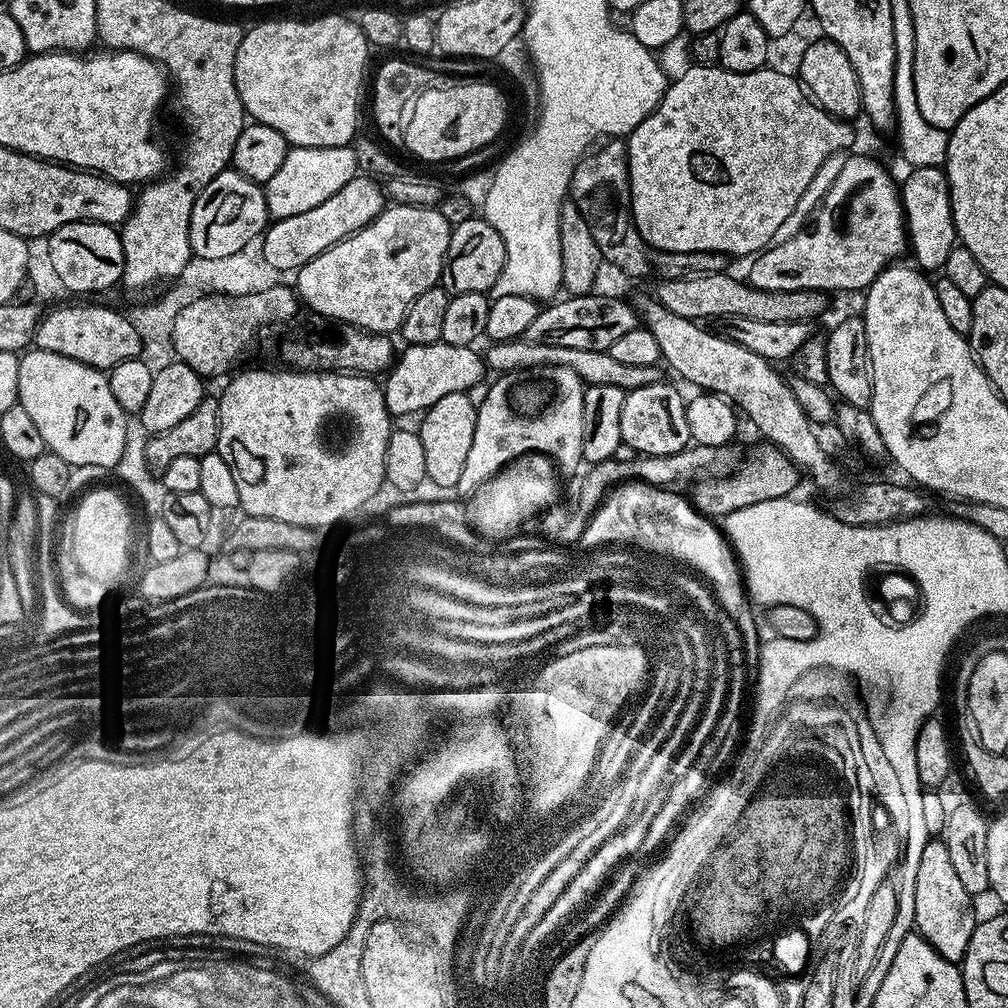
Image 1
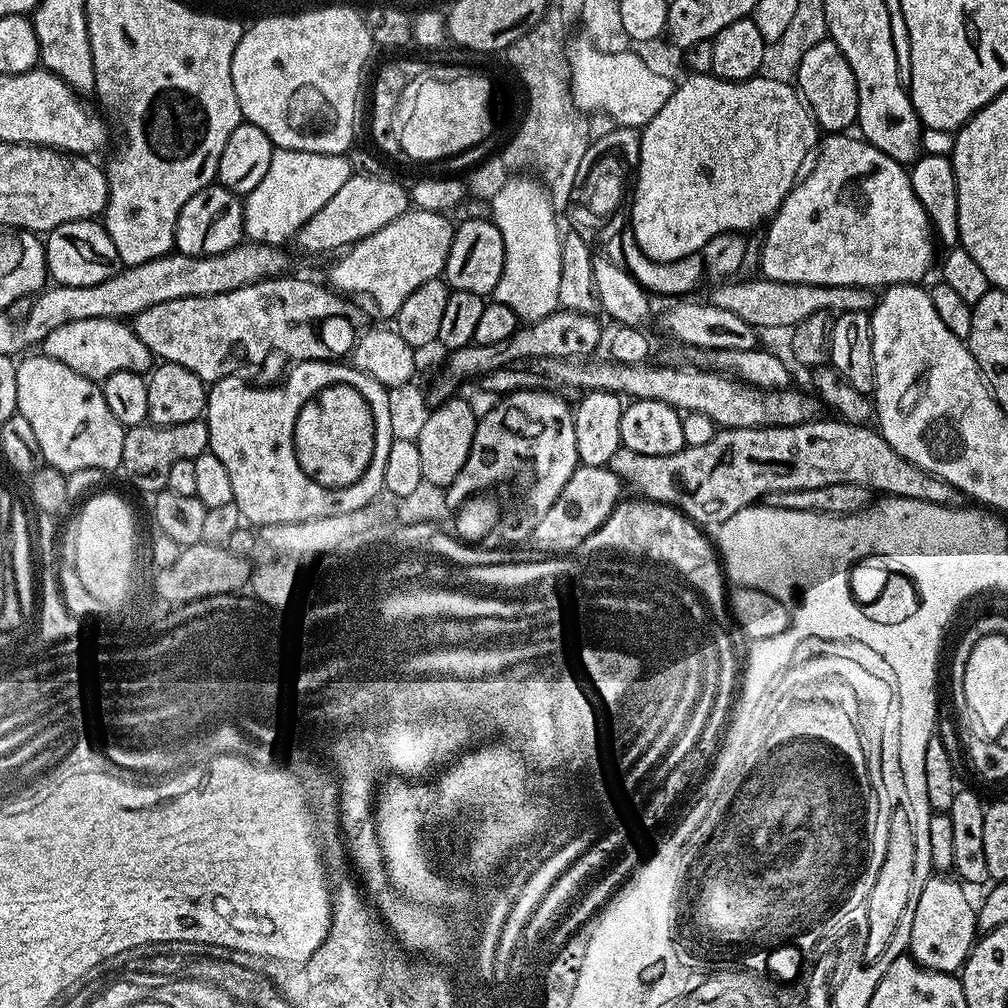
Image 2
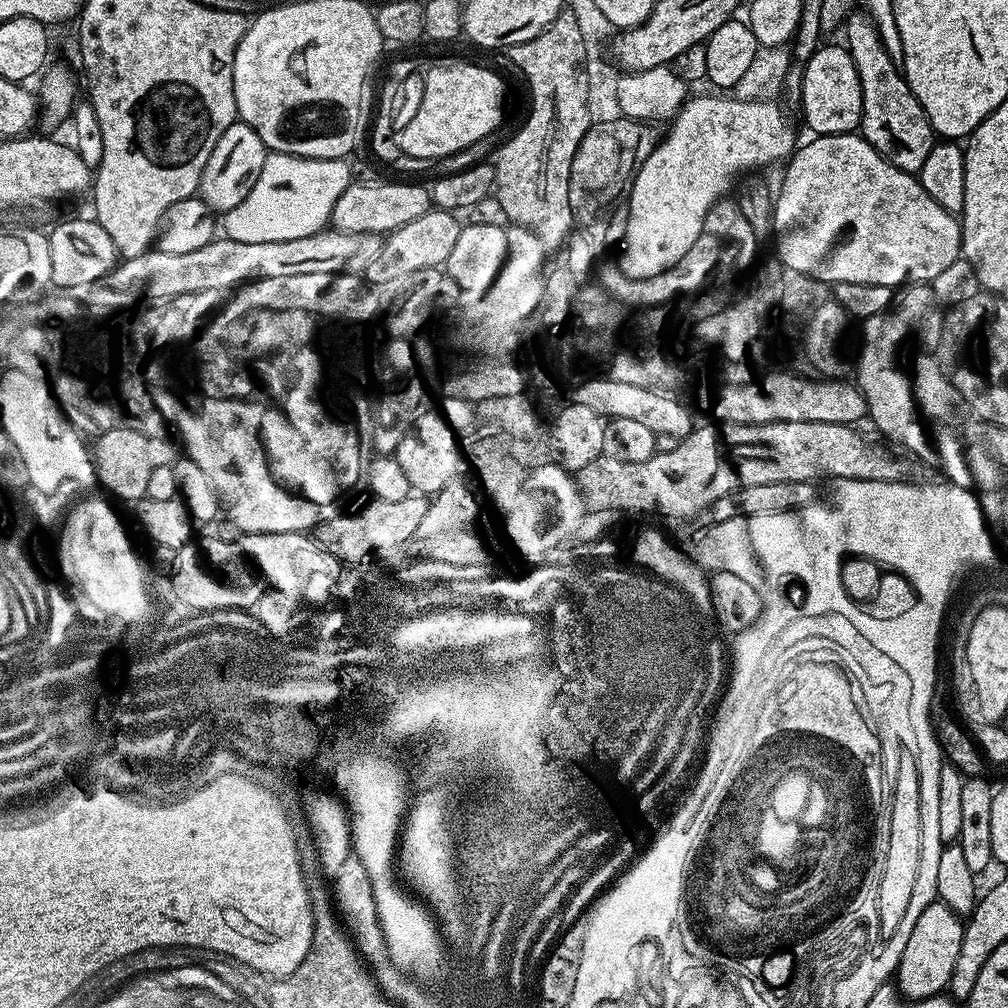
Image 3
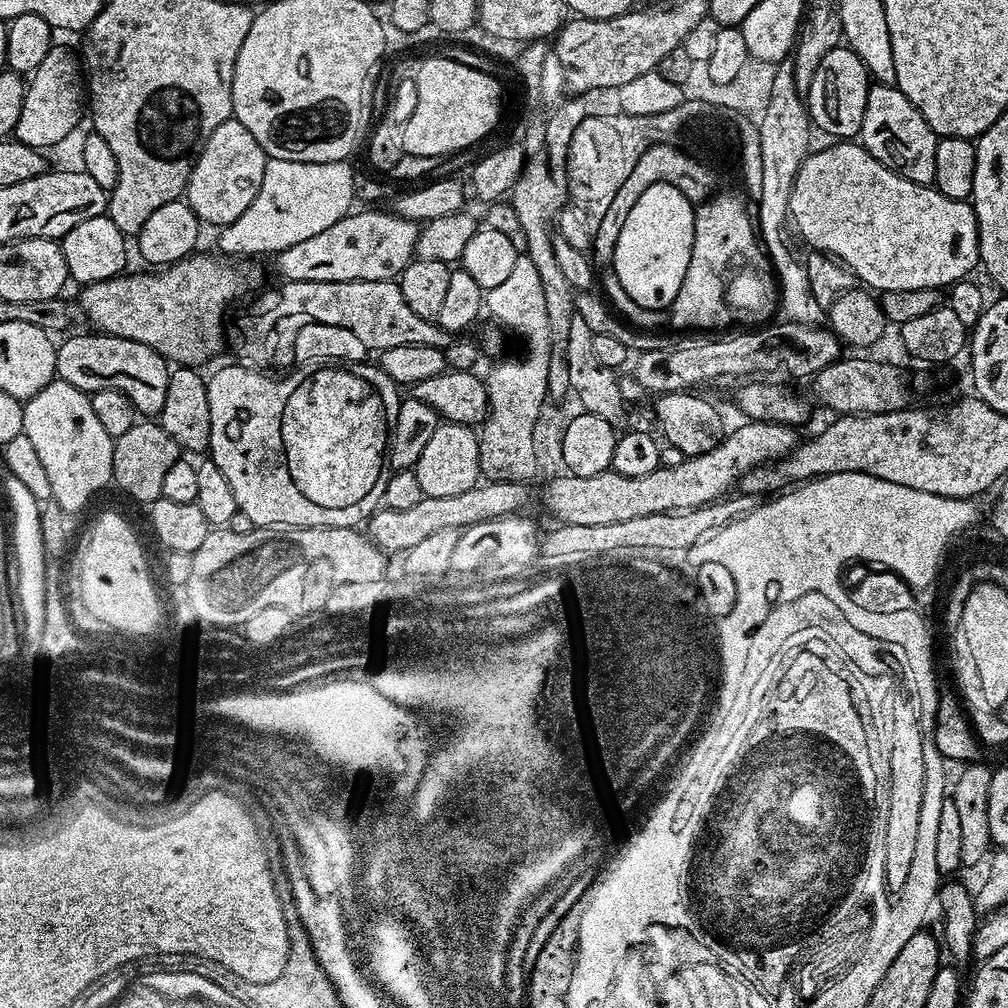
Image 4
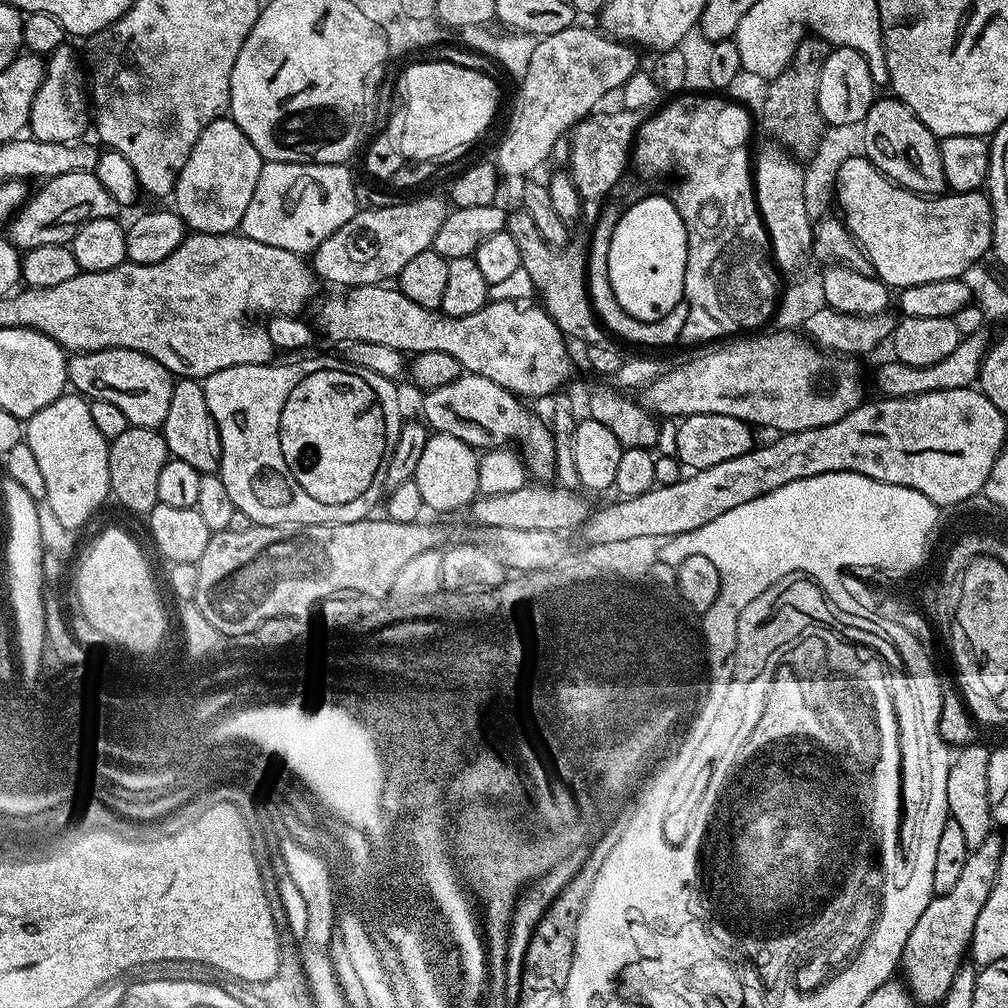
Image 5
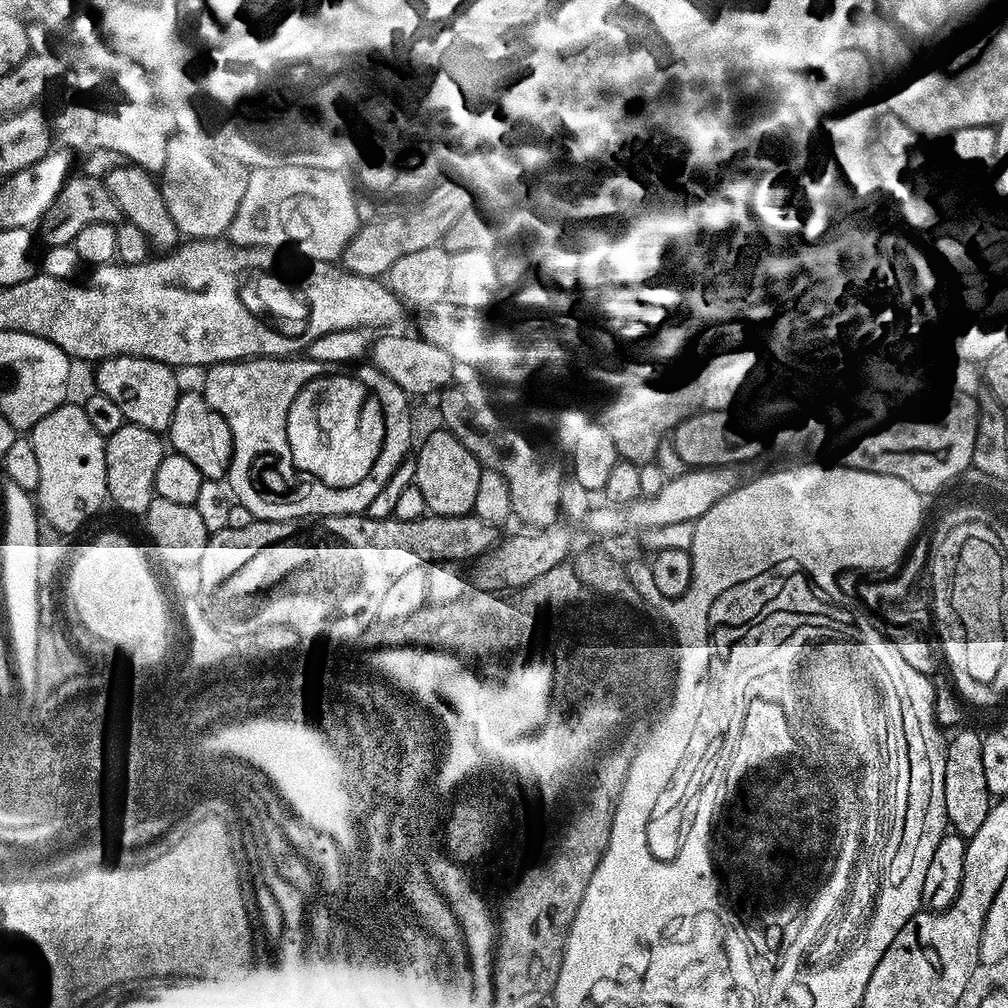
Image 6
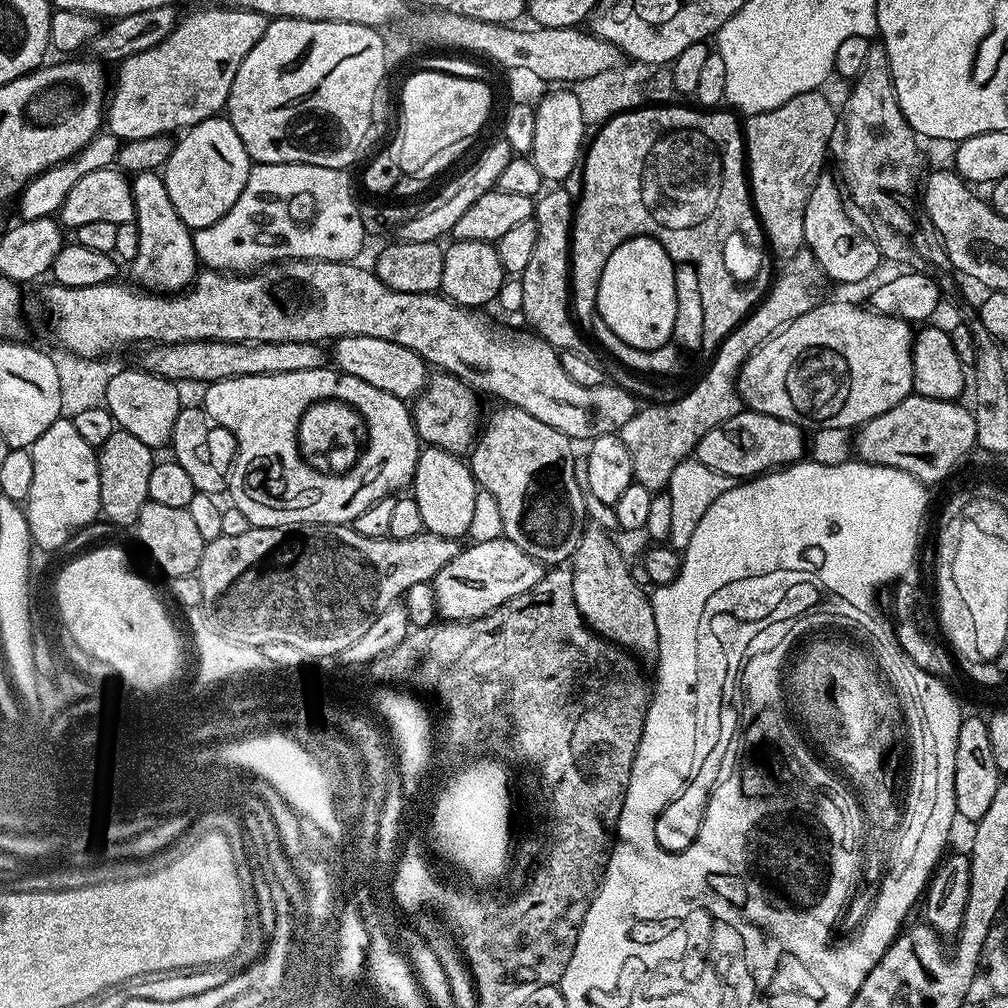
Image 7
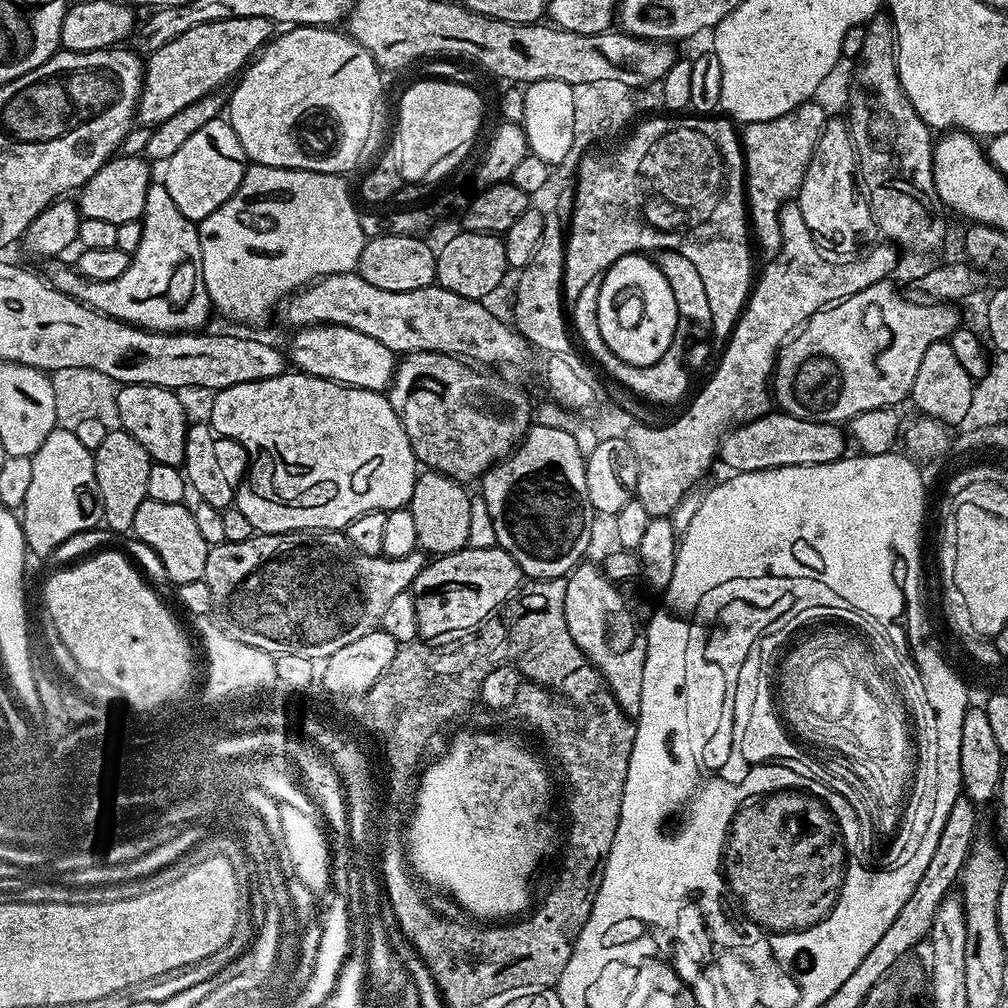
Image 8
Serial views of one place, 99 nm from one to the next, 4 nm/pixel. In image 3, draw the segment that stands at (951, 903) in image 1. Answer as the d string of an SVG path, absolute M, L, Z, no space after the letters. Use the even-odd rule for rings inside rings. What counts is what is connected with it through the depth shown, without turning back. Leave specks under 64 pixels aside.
M934 902L918 914L910 938L906 938L906 950L894 973L894 984L905 1001L925 1000L939 996L948 987L954 972L954 962L958 960L958 950L962 950L964 924L961 917L952 912L945 904Z

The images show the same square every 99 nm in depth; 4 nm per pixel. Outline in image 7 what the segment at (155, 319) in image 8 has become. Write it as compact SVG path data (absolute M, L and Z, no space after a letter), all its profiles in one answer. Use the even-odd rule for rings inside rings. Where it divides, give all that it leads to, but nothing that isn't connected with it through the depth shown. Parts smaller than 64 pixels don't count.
M137 172L130 183L136 211L134 223L138 230L138 254L130 261L135 283L141 289L157 294L183 293L198 275L193 229L178 218L178 210L174 210L174 202L170 202L170 194L166 194L160 172Z

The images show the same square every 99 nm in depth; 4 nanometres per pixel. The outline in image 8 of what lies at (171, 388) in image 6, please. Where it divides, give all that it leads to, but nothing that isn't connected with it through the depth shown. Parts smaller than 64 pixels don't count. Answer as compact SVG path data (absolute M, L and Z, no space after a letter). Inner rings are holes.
M126 384L117 394L117 410L120 415L119 427L129 432L148 451L157 464L180 468L186 454L186 434L190 419L184 413L184 404L177 393L170 388L153 384Z

